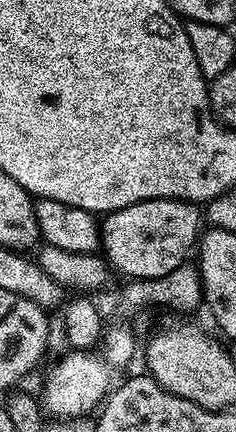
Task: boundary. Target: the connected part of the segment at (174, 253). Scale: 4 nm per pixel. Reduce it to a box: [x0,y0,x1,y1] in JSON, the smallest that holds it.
[100,200,204,280]

